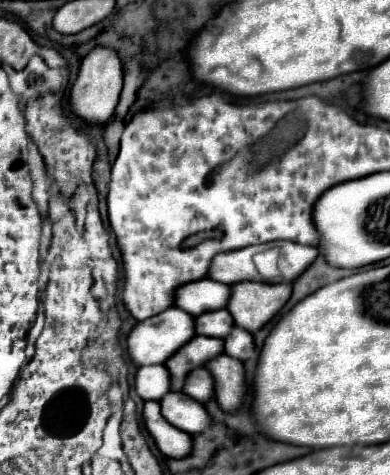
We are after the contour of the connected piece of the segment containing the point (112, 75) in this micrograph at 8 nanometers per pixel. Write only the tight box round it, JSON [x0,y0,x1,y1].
[70,47,124,125]

